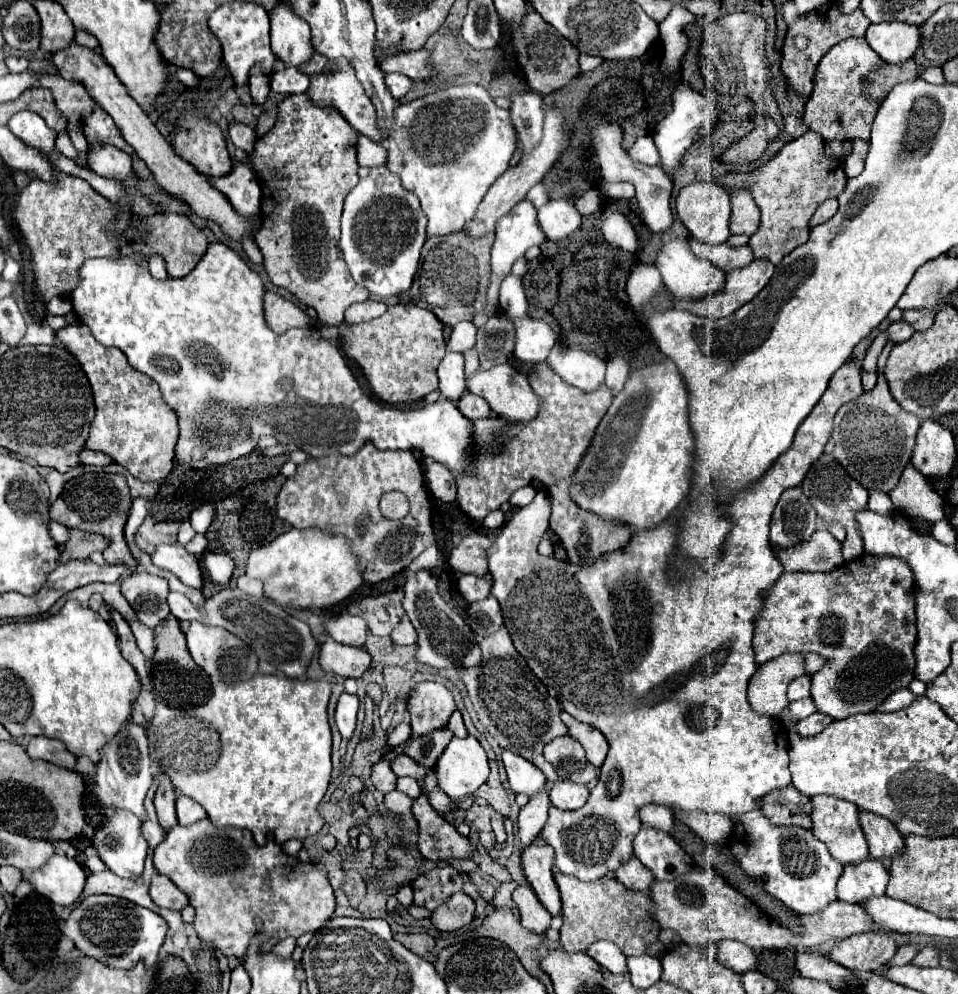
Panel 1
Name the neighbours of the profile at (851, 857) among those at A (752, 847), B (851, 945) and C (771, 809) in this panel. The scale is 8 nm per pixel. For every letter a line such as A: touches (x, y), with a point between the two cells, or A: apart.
A: touches (827, 847)
B: apart
C: touches (810, 818)

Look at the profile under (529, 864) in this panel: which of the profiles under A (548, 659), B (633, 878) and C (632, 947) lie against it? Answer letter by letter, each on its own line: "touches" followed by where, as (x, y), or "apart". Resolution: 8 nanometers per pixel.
A: touches (551, 847)
B: apart
C: touches (559, 892)

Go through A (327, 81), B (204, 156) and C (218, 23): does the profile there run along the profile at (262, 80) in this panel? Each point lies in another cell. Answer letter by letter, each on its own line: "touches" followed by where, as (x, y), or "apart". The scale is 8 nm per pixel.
A: apart
B: apart
C: touches (261, 69)

